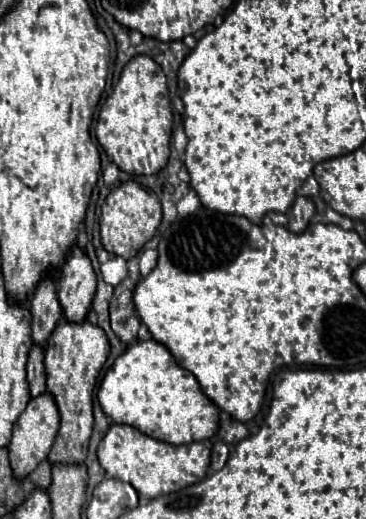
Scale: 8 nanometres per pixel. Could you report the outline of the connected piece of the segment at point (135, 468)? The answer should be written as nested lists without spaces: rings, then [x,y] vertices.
[[[113,423],[109,427],[103,441],[99,443],[97,457],[109,477],[115,477],[123,483],[131,483],[137,493],[147,499],[175,493],[187,485],[201,481],[209,467],[209,449],[205,443],[171,445],[149,437],[131,425],[121,423]]]

